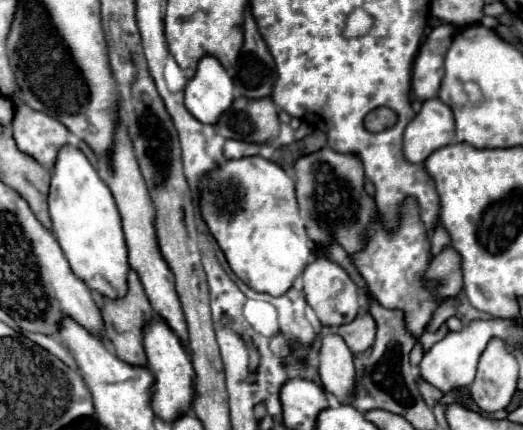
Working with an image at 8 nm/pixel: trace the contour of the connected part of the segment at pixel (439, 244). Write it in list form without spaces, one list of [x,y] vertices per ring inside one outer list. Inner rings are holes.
[[[438,225],[436,231],[434,231],[434,235],[430,237],[430,241],[432,241],[432,255],[440,253],[440,251],[450,243],[450,239],[448,239],[448,231],[444,231],[444,227]]]

